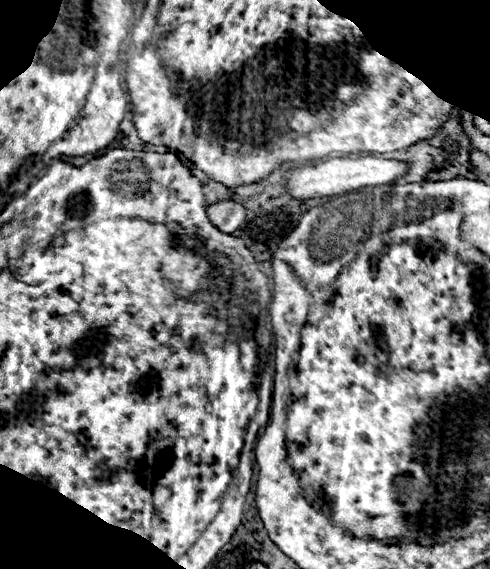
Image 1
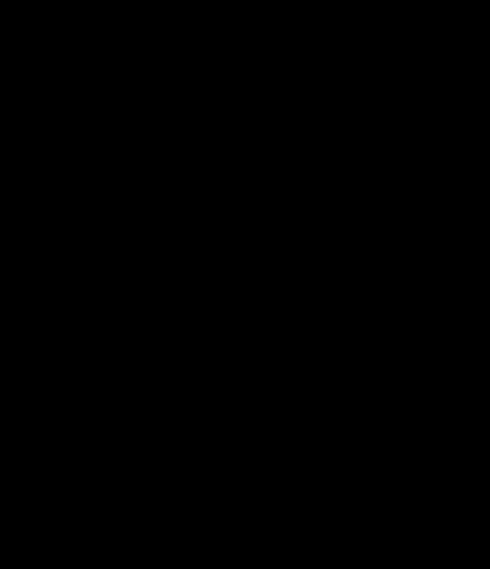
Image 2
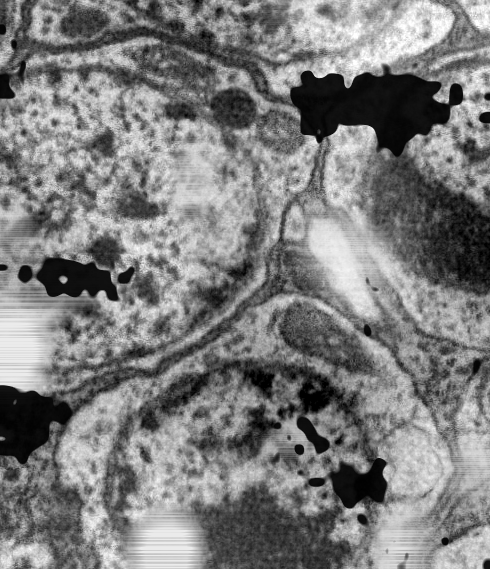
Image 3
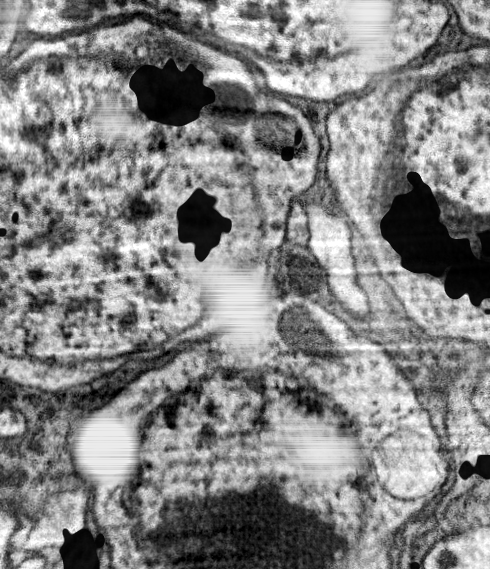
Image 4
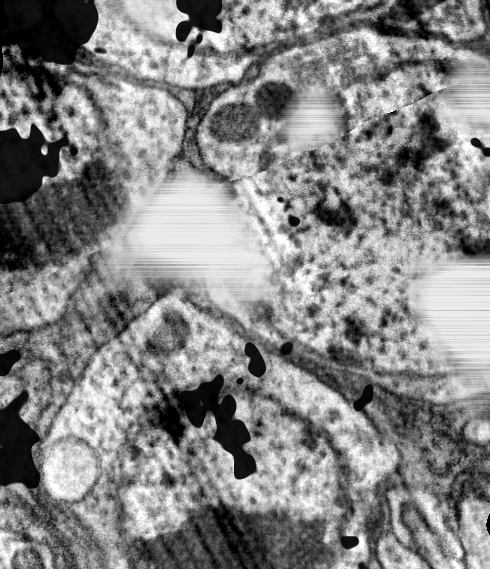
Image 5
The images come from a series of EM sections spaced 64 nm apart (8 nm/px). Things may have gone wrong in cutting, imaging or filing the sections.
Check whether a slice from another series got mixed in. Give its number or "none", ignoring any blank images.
none

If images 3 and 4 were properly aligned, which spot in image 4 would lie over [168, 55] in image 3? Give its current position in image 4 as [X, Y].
[162, 40]

